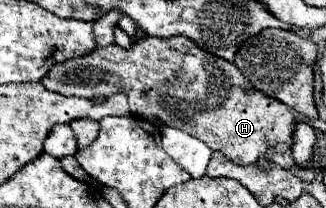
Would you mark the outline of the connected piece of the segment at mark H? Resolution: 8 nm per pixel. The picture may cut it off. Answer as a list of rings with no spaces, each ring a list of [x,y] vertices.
[[[140,36],[128,50],[118,44],[98,46],[86,56],[54,64],[42,80],[48,90],[64,96],[108,98],[124,92],[134,116],[160,118],[166,126],[202,140],[240,166],[254,164],[260,154],[268,154],[276,164],[292,162],[292,130],[304,118],[282,102],[252,90],[234,62],[202,50],[186,36]]]

